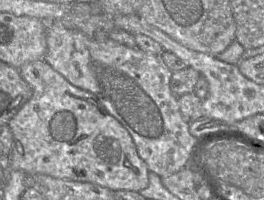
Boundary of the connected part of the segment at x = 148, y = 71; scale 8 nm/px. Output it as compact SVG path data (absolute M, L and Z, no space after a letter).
M59 21L47 22L46 45L44 60L72 85L93 93L99 99L108 113L129 132L149 171L163 178L187 167L188 155L196 138L190 134L189 124L183 120L179 109L178 97L170 89L173 73L162 63L160 56L146 53L138 47L127 47L110 38L95 41L81 32L65 28Z

